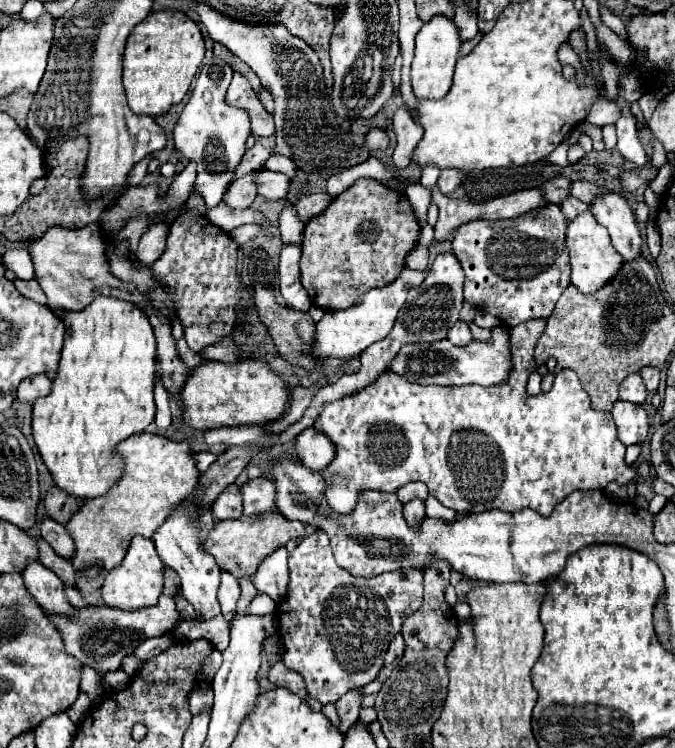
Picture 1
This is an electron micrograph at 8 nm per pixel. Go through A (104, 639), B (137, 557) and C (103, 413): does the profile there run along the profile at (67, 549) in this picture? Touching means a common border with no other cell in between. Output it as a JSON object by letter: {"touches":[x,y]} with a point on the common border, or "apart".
{"A":"apart","B":"apart","C":"apart"}

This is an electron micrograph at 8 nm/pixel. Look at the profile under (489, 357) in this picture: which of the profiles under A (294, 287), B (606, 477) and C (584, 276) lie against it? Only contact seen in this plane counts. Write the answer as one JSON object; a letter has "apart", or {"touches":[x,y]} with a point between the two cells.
{"A":"apart","B":{"touches":[465,384]},"C":"apart"}

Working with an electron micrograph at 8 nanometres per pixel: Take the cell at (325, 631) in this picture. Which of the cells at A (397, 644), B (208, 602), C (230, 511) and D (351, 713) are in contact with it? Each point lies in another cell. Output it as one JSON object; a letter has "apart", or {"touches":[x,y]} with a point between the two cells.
{"A":{"touches":[388,647]},"B":"apart","C":"apart","D":{"touches":[346,693]}}

